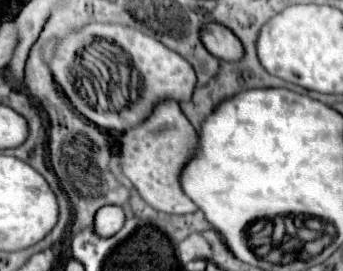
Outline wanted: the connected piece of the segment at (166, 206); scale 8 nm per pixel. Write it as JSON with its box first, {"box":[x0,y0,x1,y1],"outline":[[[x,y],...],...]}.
{"box":[122,101,198,213],"outline":[[[176,101],[156,105],[150,119],[122,135],[122,171],[138,189],[142,199],[164,213],[194,213],[196,203],[186,197],[180,185],[180,175],[186,163],[198,153],[198,133],[182,113]]]}

